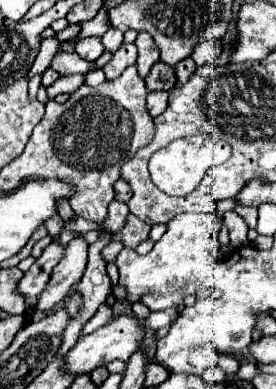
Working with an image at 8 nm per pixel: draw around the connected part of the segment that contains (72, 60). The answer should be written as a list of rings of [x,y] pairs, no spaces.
[[[61,53],[61,55],[57,55],[53,59],[51,67],[55,71],[59,71],[59,75],[75,75],[75,73],[85,75],[85,73],[89,73],[89,71],[95,69],[93,63],[83,61],[81,57],[77,57],[77,53]]]

